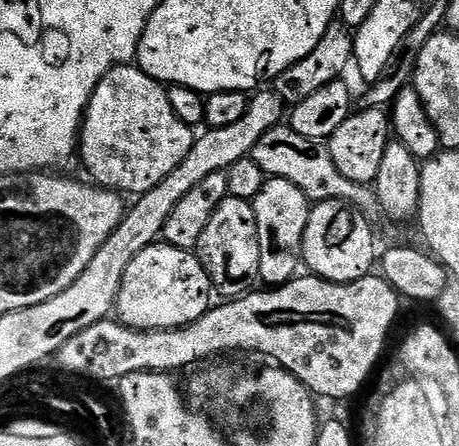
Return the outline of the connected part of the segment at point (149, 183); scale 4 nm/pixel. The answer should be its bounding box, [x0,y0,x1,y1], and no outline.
[80,64,195,196]

